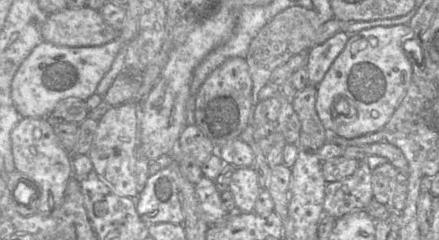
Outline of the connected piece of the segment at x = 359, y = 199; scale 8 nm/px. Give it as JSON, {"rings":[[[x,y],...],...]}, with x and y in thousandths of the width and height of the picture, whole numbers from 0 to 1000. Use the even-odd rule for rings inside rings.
{"rings":[[[820,667],[800,733],[743,767],[736,879],[770,913],[804,875],[829,875],[850,829],[845,746],[847,708],[834,667]]]}

